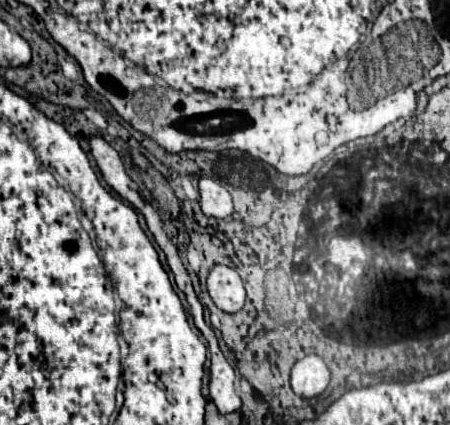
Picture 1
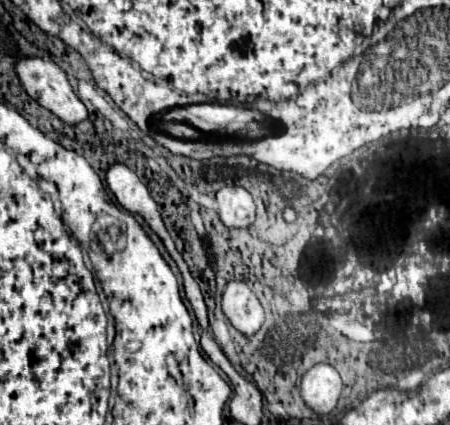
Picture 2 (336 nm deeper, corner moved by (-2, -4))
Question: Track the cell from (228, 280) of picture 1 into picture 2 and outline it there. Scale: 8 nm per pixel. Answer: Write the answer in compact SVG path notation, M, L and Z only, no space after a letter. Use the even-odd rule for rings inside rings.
M228 282L222 294L222 312L230 324L246 336L252 336L264 322L264 310L256 294L244 282Z

